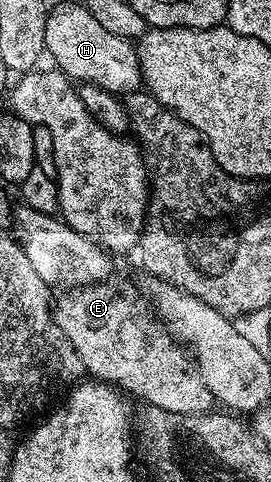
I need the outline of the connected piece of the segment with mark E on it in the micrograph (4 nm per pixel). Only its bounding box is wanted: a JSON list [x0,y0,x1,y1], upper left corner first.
[52,279,215,416]

